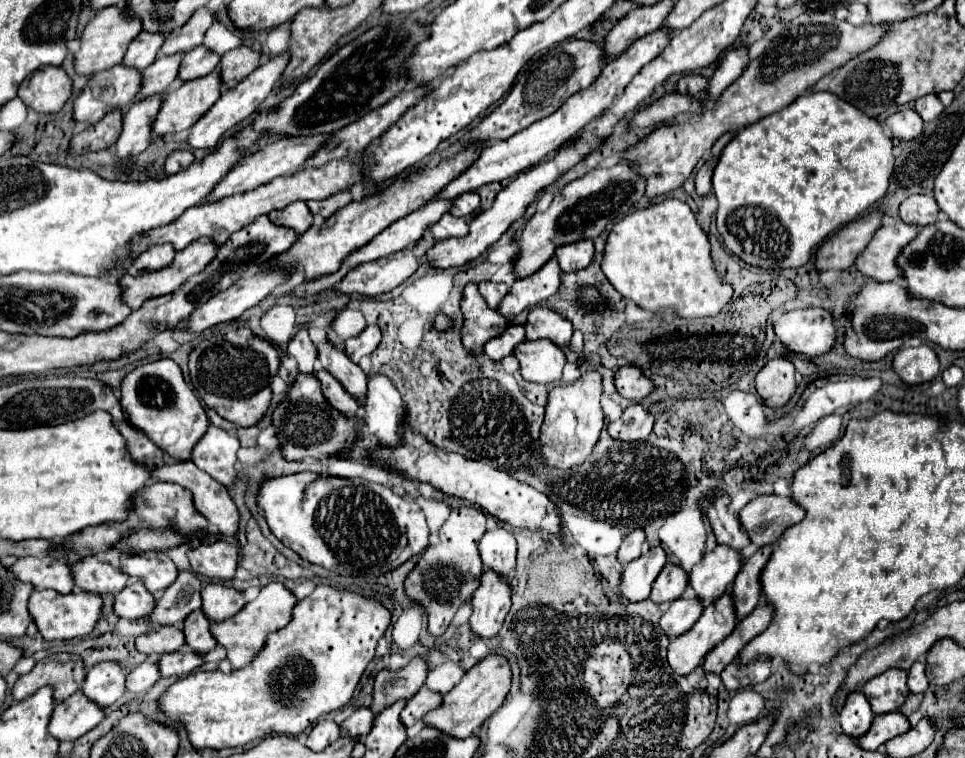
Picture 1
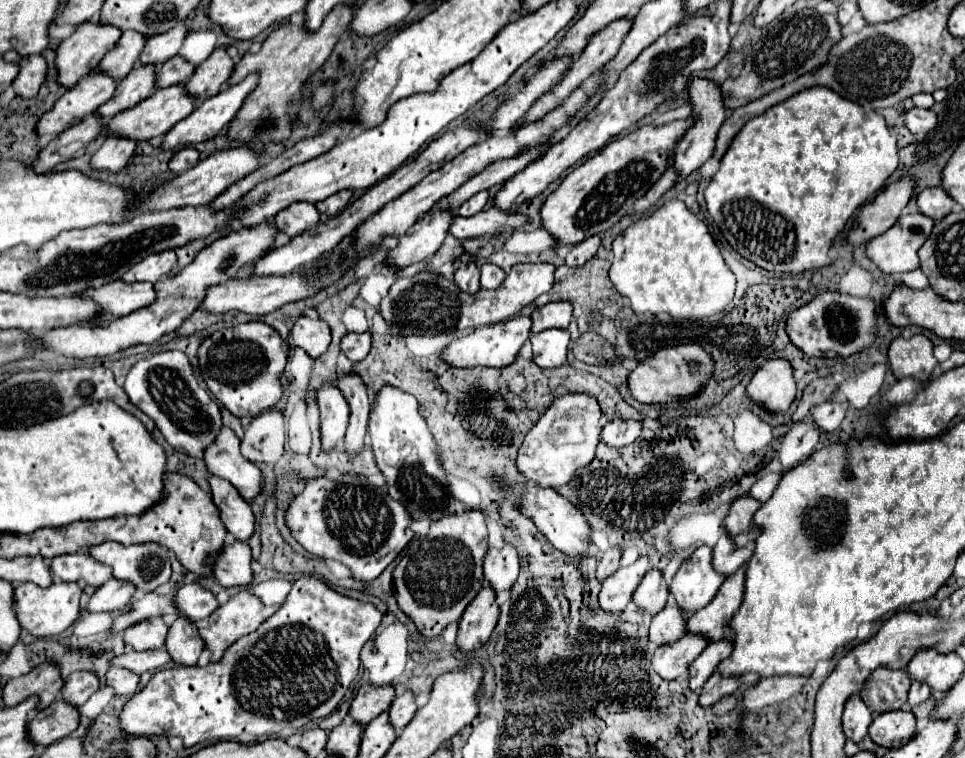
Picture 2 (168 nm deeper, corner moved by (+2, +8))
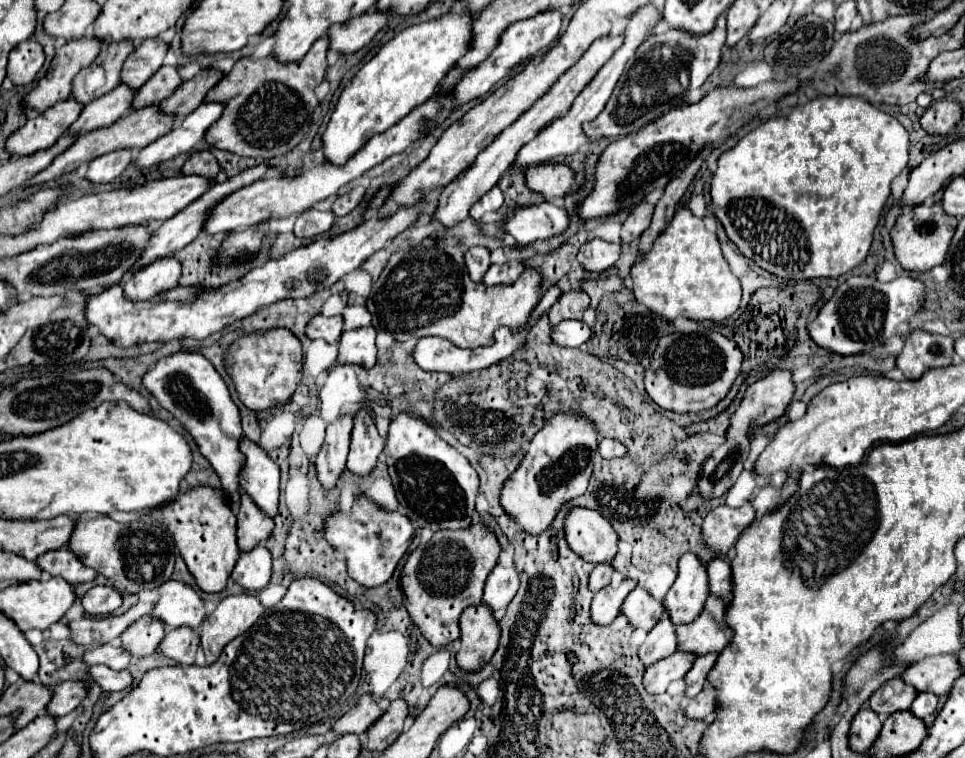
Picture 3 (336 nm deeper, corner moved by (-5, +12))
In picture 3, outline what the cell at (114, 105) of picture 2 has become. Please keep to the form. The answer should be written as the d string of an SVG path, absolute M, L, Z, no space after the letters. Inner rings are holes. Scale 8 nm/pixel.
M119 84L109 94L89 102L81 110L79 118L71 124L71 130L67 130L67 132L69 134L81 134L81 132L91 132L97 128L111 126L117 118L125 116L131 110L133 94L135 92L131 88L127 88L125 84Z

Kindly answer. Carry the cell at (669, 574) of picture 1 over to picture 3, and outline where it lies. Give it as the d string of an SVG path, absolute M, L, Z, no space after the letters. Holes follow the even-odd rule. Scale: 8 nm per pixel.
M635 588L621 604L621 614L627 616L629 624L633 628L643 628L647 632L659 622L663 612L665 612L665 608L663 608L661 600L655 600L643 588Z

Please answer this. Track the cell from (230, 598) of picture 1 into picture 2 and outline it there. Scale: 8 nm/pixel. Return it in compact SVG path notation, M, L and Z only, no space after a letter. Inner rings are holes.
M188 584L176 590L176 606L180 614L186 614L192 622L198 622L218 608L218 600L204 586Z

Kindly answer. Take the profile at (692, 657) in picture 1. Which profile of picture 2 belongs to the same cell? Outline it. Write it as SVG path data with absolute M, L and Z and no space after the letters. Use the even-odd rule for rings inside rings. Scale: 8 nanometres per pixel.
M686 632L678 642L658 646L652 656L652 666L662 678L676 680L688 674L688 666L696 660L696 656L700 656L706 646L708 640L704 640L704 636Z

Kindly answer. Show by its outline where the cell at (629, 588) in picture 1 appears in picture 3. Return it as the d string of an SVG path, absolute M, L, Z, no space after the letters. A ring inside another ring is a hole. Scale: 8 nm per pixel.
M623 580L619 588L611 588L611 586L605 586L603 590L599 590L595 596L593 596L593 602L591 602L591 620L597 624L597 626L607 626L615 620L615 616L619 614L619 608L625 600L625 596L635 588L635 582L633 580Z

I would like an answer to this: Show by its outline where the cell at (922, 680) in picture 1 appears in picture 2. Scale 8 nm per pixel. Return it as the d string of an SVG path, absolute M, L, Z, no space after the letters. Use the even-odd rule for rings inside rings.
M912 680L912 686L910 686L910 692L908 692L908 704L920 704L924 700L930 698L930 688L928 684L920 684L918 680Z

